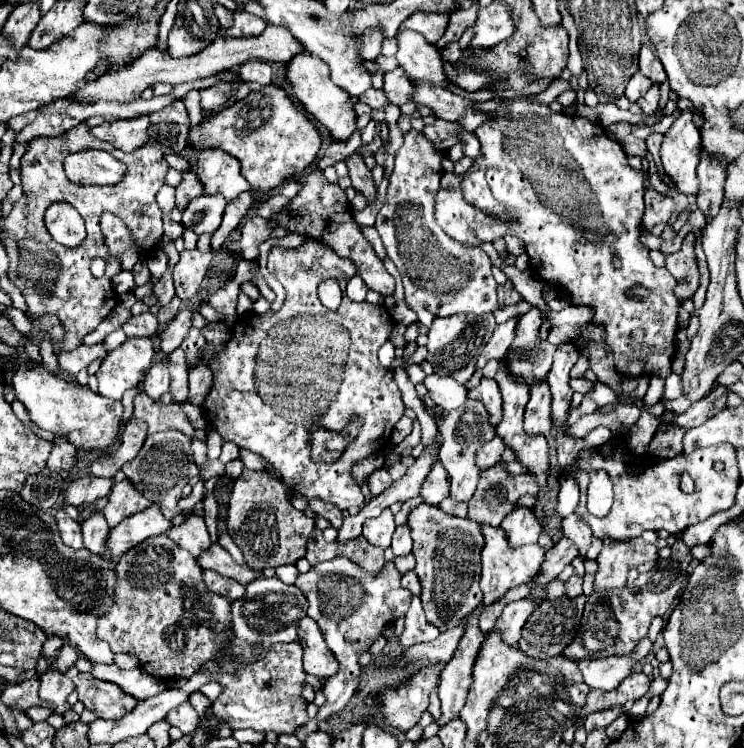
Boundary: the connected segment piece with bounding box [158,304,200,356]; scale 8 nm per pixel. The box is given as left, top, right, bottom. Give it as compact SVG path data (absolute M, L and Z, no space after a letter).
M192 304L192 306L188 306L186 310L182 310L180 314L178 314L178 318L174 318L164 330L162 330L162 334L158 334L158 338L160 338L160 352L162 354L170 354L170 352L174 352L178 346L180 346L180 342L182 342L182 338L188 334L188 330L190 330L190 326L192 326L192 322L190 322L190 314L192 312L196 312L200 308L200 304Z

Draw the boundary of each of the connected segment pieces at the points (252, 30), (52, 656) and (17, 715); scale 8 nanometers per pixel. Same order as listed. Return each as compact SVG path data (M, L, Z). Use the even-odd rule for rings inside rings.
M242 8L234 10L234 22L230 28L218 28L218 36L226 38L242 38L242 36L260 36L266 28L266 22Z
M50 636L50 638L44 642L44 646L42 646L42 656L52 664L52 662L56 660L62 644L64 644L64 640L62 640L60 636Z
M10 708L10 712L14 714L14 720L16 720L16 728L20 730L20 732L24 732L24 730L28 730L28 728L32 728L32 720L22 712L22 710L14 710L14 708Z

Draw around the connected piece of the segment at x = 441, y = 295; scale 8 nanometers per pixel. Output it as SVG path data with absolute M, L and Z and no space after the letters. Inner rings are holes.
M411 129L396 156L386 202L376 216L374 228L380 232L390 260L396 264L404 288L406 304L418 314L422 324L432 324L438 316L484 314L504 308L496 298L496 280L490 272L490 258L480 246L454 242L434 218L434 196L442 178L442 152L434 150L422 132Z

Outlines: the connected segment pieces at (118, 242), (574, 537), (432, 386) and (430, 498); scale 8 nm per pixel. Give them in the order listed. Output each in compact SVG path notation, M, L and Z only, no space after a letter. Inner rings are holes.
M102 214L100 226L106 236L106 245L111 255L116 256L123 270L132 271L136 262L141 258L138 246L132 244L132 238L128 236L128 228L120 218L114 214Z
M570 514L562 520L562 532L564 532L564 536L568 536L572 542L576 542L580 546L580 554L584 556L590 546L590 540L592 540L590 526L578 514Z
M430 374L424 378L424 386L432 398L432 402L440 408L440 410L454 410L460 408L466 400L468 400L468 390L466 386L458 384L454 378L448 376L438 376L438 374Z
M436 462L436 466L432 466L428 478L424 480L424 486L420 490L420 496L424 498L426 504L438 506L448 496L448 490L450 490L448 472L444 470L442 462Z

